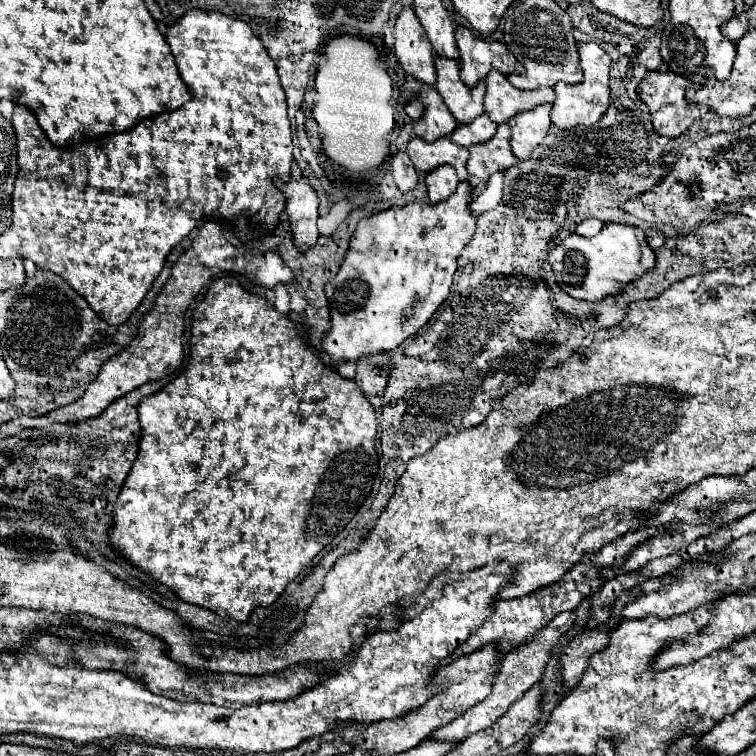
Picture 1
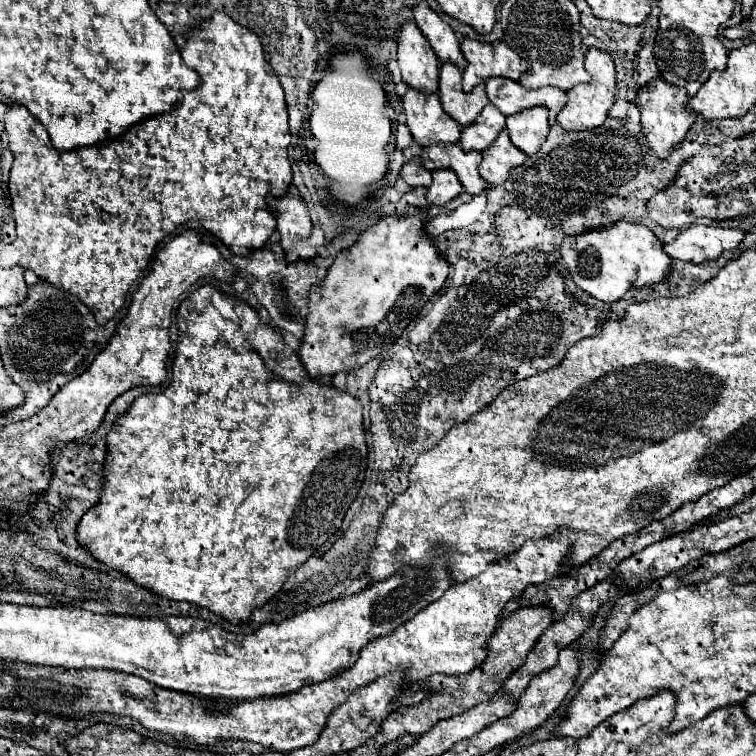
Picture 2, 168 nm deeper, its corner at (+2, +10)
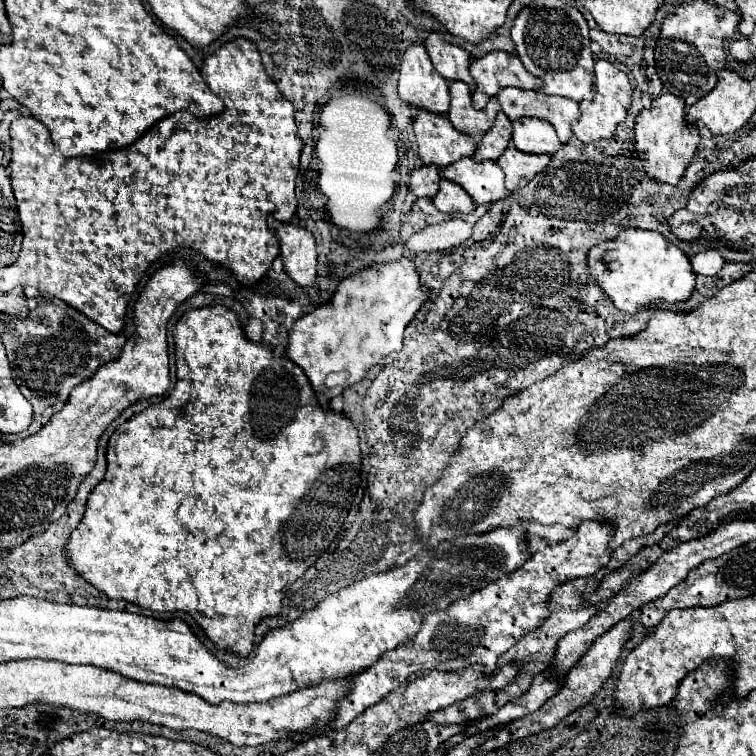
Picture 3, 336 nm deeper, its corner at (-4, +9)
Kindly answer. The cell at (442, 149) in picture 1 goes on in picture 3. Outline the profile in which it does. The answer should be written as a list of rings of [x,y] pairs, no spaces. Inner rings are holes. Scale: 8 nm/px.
[[[464,157],[440,169],[440,175],[458,183],[476,205],[488,205],[510,195],[510,191],[504,187],[504,173],[496,161],[476,163],[472,157]]]

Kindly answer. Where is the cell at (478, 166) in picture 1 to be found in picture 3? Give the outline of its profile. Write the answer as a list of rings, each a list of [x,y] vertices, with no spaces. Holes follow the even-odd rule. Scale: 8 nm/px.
[[[510,143],[508,151],[496,161],[504,175],[506,175],[506,187],[508,191],[522,189],[534,175],[538,175],[548,163],[552,155],[524,155],[522,151],[516,151],[516,147]]]

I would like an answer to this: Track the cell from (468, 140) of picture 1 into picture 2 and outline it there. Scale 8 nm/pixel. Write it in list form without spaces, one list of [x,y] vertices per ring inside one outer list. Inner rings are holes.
[[[486,104],[484,110],[478,114],[476,122],[462,128],[458,144],[462,146],[462,150],[482,152],[486,146],[490,146],[490,142],[494,142],[494,138],[504,126],[506,124],[500,110],[494,104]]]

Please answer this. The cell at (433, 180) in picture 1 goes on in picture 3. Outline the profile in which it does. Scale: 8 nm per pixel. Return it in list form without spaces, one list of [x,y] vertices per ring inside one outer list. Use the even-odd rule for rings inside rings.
[[[448,179],[440,181],[440,191],[434,197],[434,205],[442,213],[472,213],[476,209],[472,199],[468,199],[456,183],[448,183]]]

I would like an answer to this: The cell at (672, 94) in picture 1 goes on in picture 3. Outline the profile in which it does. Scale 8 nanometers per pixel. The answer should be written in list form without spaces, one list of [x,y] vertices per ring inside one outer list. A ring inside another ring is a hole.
[[[670,93],[658,95],[652,101],[652,107],[644,109],[636,117],[636,123],[634,123],[636,153],[644,161],[646,175],[654,181],[678,185],[684,171],[688,169],[688,165],[694,159],[696,147],[700,143],[700,135],[698,135],[698,127],[688,127],[686,119],[684,119],[684,107],[686,107],[684,101],[676,99]]]

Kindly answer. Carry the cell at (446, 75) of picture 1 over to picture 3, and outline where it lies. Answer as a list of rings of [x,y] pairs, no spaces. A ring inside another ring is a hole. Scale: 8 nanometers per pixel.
[[[460,81],[450,83],[450,97],[452,97],[452,105],[450,105],[448,119],[460,133],[476,137],[476,135],[484,135],[488,129],[492,129],[494,119],[500,111],[498,99],[490,99],[486,109],[476,111],[472,107],[468,85],[460,83]]]

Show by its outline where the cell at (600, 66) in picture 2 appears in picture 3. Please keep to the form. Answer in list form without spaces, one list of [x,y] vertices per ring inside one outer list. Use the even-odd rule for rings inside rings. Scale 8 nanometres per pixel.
[[[606,59],[596,61],[596,81],[598,91],[592,101],[580,101],[580,119],[572,125],[574,135],[582,143],[594,143],[600,139],[610,139],[614,135],[614,129],[626,119],[626,113],[632,103],[632,87],[628,81],[628,75],[620,71],[614,63]]]

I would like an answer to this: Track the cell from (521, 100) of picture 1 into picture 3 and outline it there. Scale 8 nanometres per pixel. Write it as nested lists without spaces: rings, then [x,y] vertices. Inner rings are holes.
[[[506,87],[500,91],[498,101],[502,105],[502,111],[510,121],[516,121],[520,117],[538,117],[546,119],[554,125],[558,137],[562,143],[568,143],[572,137],[572,123],[578,119],[578,103],[570,99],[560,99],[552,95],[542,95],[538,91],[520,91]]]

